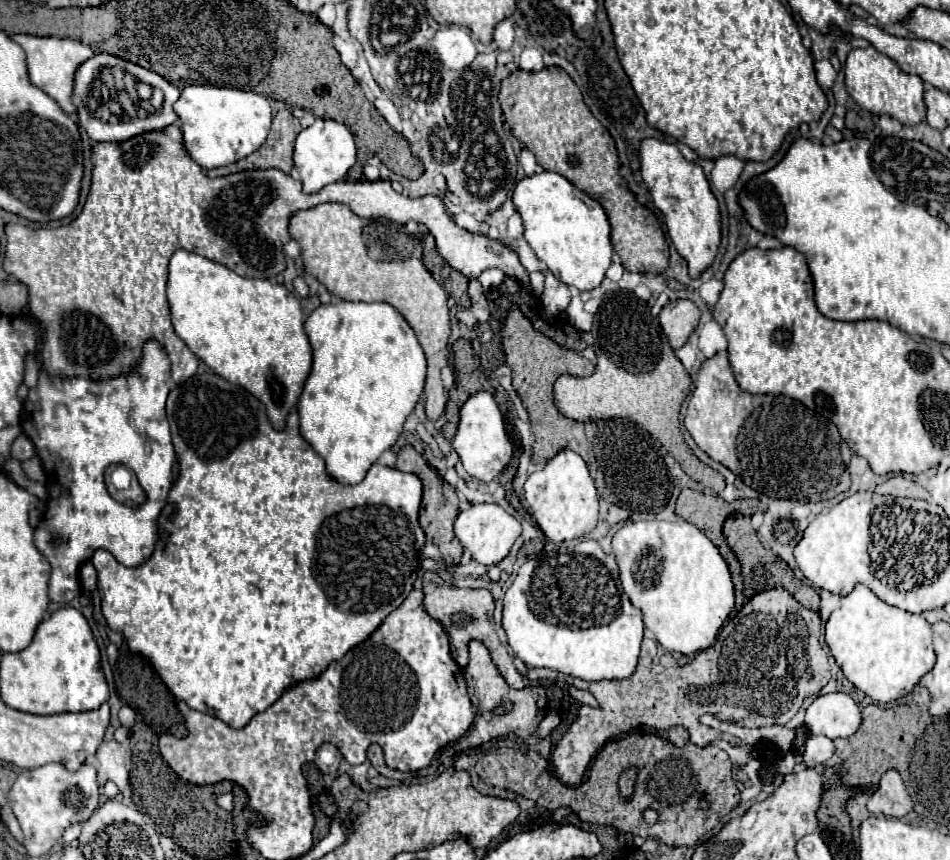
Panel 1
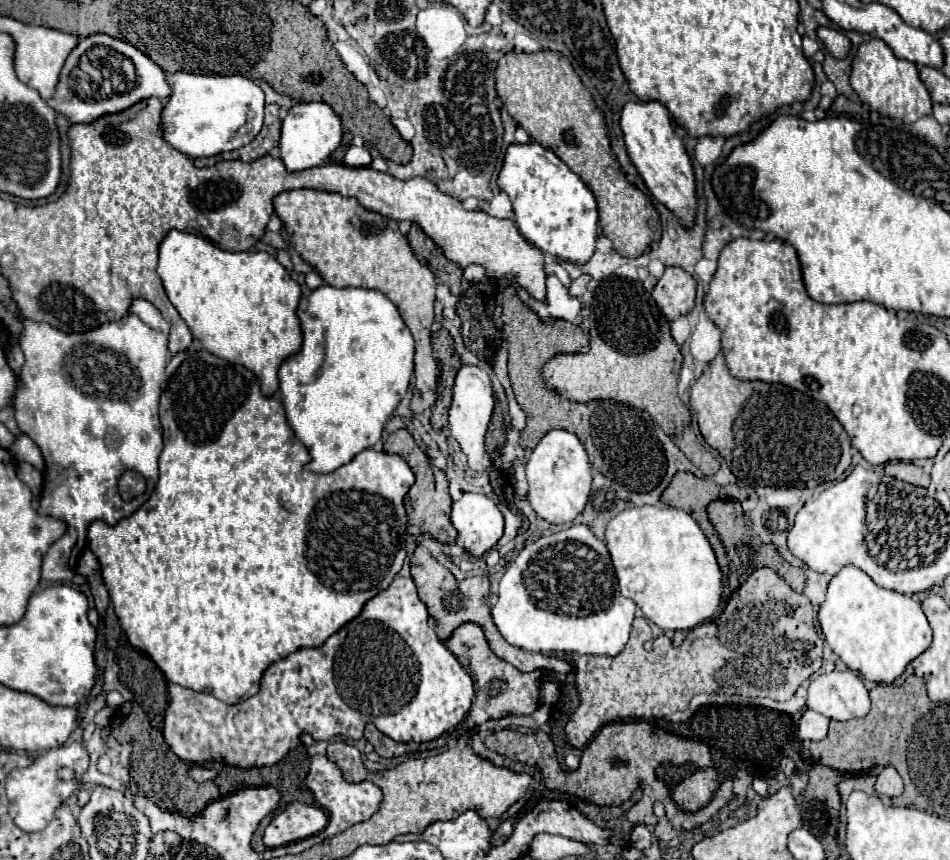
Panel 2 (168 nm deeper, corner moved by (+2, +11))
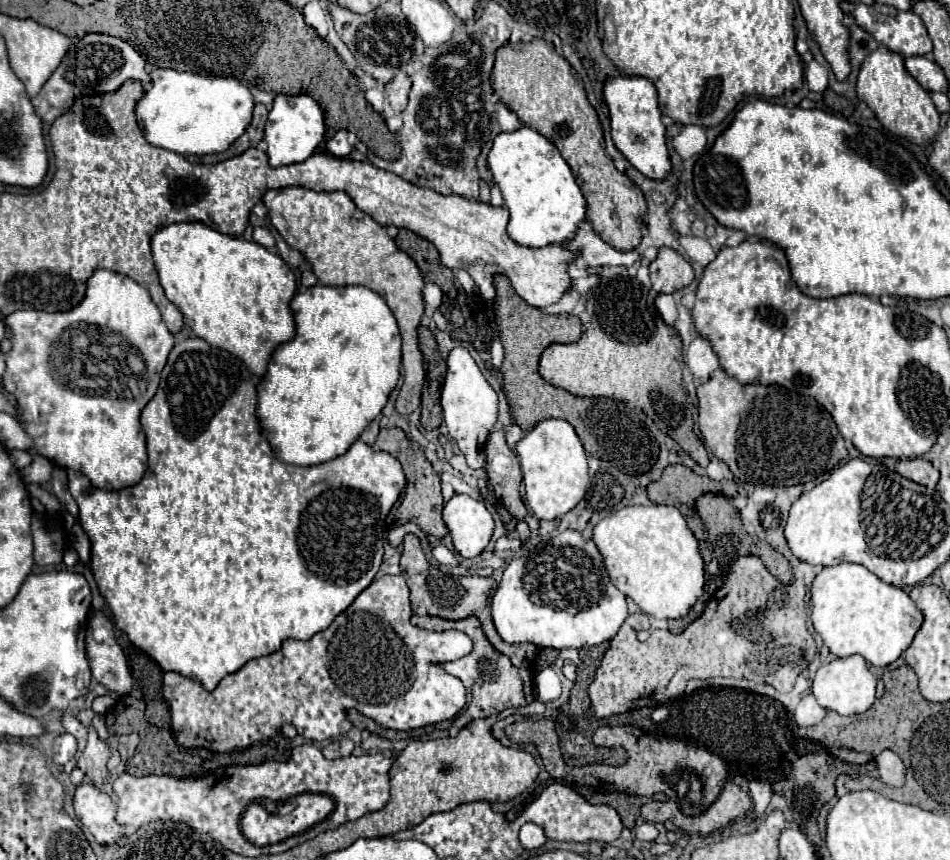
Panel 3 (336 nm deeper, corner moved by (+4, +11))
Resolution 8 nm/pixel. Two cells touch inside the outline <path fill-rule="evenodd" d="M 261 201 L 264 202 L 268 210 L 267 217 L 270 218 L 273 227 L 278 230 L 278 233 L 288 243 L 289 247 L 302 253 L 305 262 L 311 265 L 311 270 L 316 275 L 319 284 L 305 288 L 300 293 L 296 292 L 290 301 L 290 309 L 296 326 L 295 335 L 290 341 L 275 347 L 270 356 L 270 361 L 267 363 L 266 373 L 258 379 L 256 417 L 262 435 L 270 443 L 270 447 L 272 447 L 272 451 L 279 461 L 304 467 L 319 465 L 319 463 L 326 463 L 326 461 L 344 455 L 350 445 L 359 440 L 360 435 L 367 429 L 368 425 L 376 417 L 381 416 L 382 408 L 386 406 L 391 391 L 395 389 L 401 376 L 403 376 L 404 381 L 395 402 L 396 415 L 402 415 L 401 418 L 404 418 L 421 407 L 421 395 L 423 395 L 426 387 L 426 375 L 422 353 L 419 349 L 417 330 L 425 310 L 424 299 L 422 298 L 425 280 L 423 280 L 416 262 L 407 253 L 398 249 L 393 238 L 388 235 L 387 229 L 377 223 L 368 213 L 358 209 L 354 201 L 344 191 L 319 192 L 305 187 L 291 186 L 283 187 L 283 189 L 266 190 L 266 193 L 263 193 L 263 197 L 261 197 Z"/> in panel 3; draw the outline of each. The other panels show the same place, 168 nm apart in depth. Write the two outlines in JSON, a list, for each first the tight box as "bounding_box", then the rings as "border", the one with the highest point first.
[{"bounding_box":[261,186,426,418],"border":[[[291,186],[266,190],[261,201],[268,210],[267,217],[273,227],[289,247],[302,253],[319,284],[335,287],[363,285],[386,300],[388,308],[397,318],[402,338],[401,368],[404,381],[395,402],[396,415],[404,418],[420,408],[426,375],[417,330],[425,310],[422,298],[425,280],[416,262],[400,251],[387,229],[368,213],[358,209],[344,191],[319,192]]]},{"bounding_box":[256,285,402,466],"border":[[[363,285],[305,288],[290,301],[296,331],[294,337],[275,347],[266,373],[257,382],[256,417],[262,435],[279,461],[312,466],[344,455],[368,425],[381,416],[391,391],[402,376],[402,338],[391,309],[376,291]]]}]

